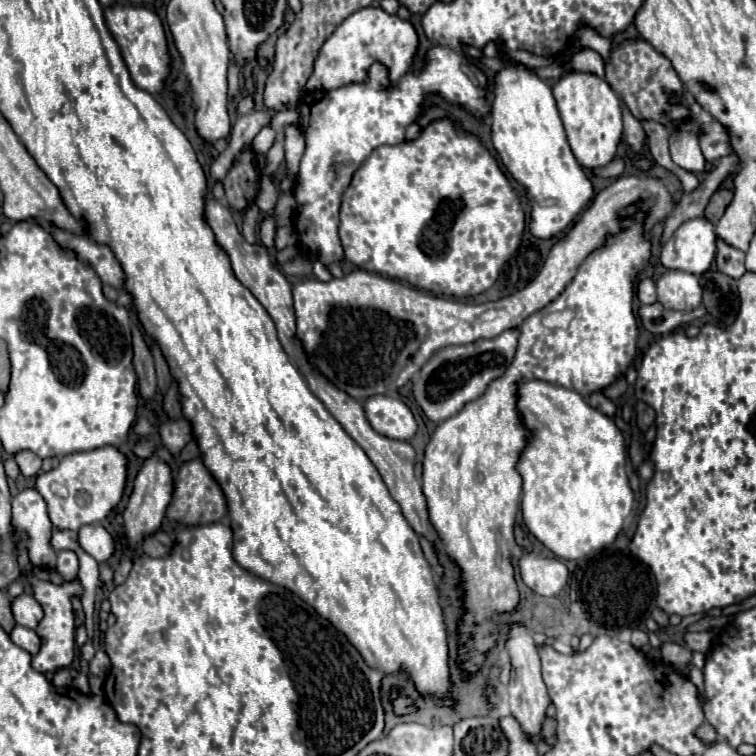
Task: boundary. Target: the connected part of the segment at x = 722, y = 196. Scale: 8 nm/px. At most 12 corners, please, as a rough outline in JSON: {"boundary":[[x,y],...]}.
{"boundary":[[718,190],[704,216],[716,224],[728,204],[732,190]]}

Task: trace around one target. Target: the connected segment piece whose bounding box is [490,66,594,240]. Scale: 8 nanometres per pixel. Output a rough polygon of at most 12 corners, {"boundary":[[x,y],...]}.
{"boundary":[[500,70],[492,144],[530,200],[562,234],[594,198],[552,88]]}

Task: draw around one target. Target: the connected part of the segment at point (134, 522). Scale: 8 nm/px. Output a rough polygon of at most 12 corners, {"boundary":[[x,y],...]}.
{"boundary":[[146,458],[124,510],[130,544],[160,528],[174,494],[170,466]]}

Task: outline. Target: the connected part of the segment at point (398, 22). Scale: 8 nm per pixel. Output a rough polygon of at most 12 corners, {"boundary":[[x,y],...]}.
{"boundary":[[372,6],[320,48],[306,90],[364,82],[382,62],[396,84],[418,34]]}

